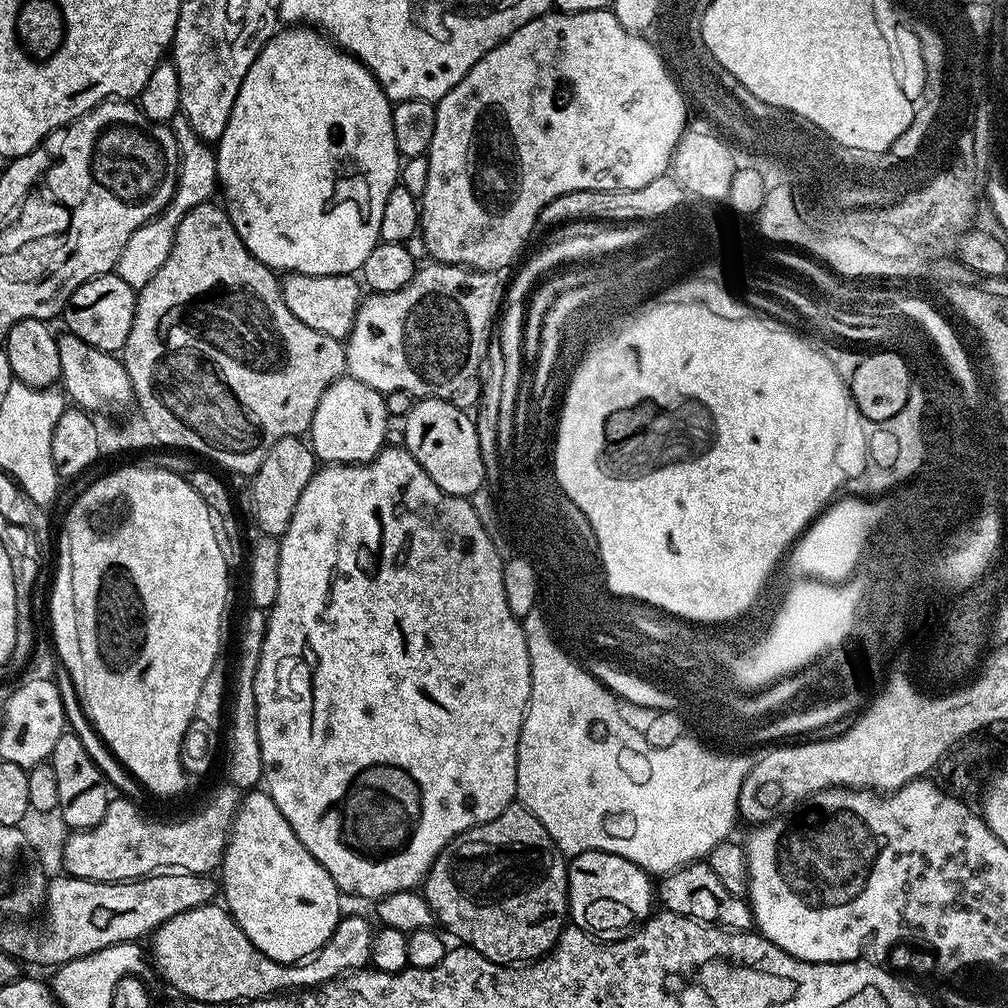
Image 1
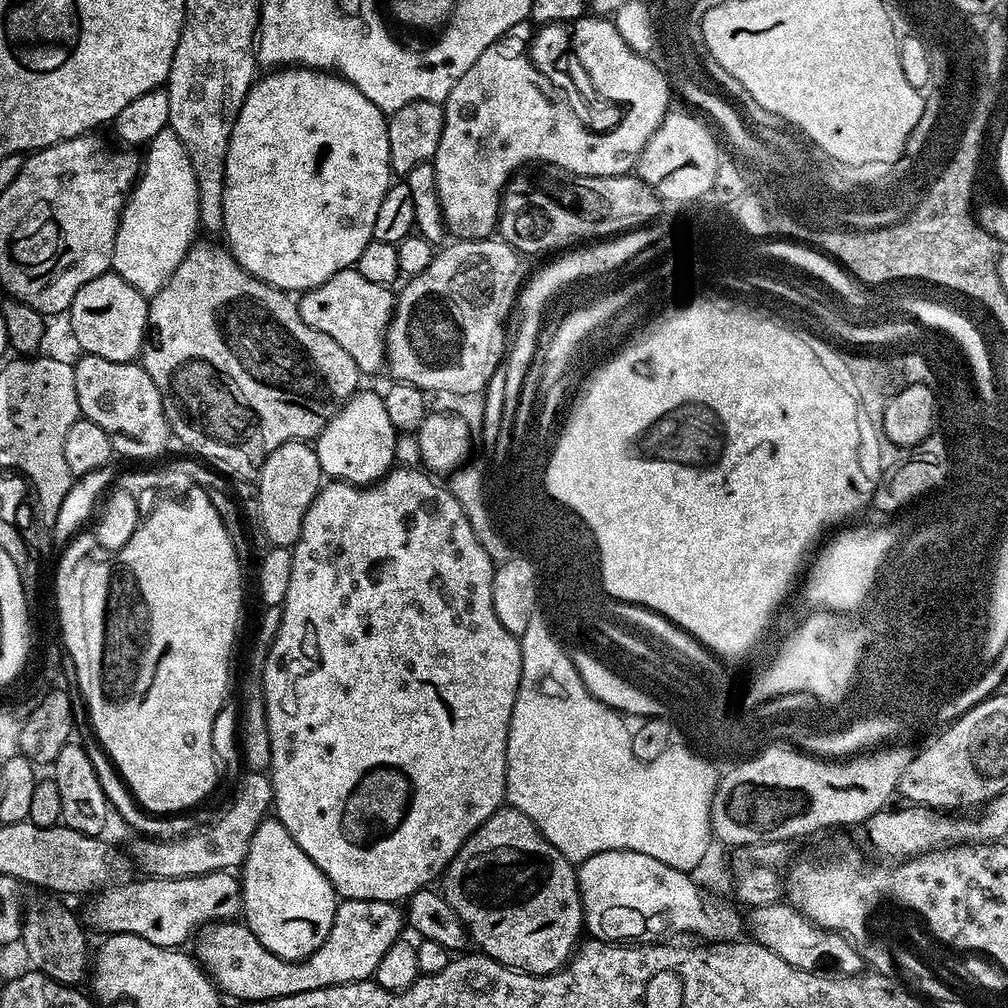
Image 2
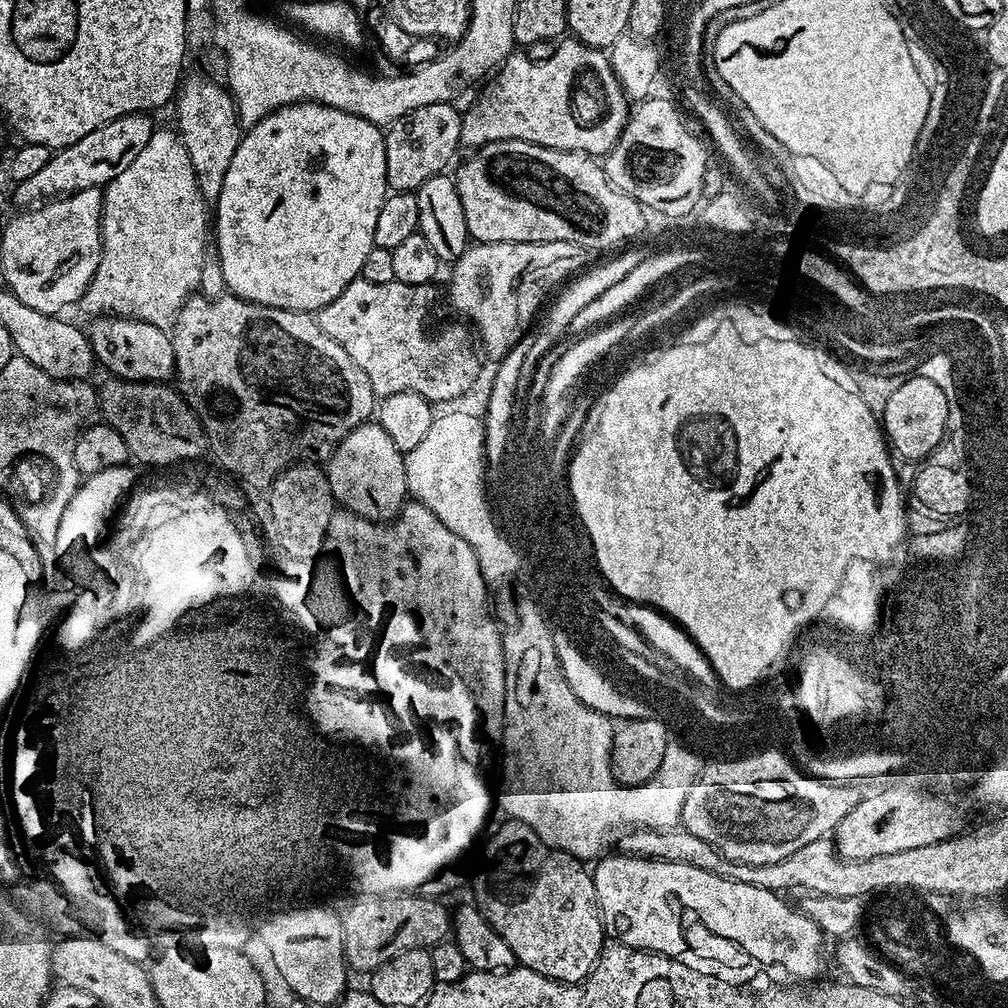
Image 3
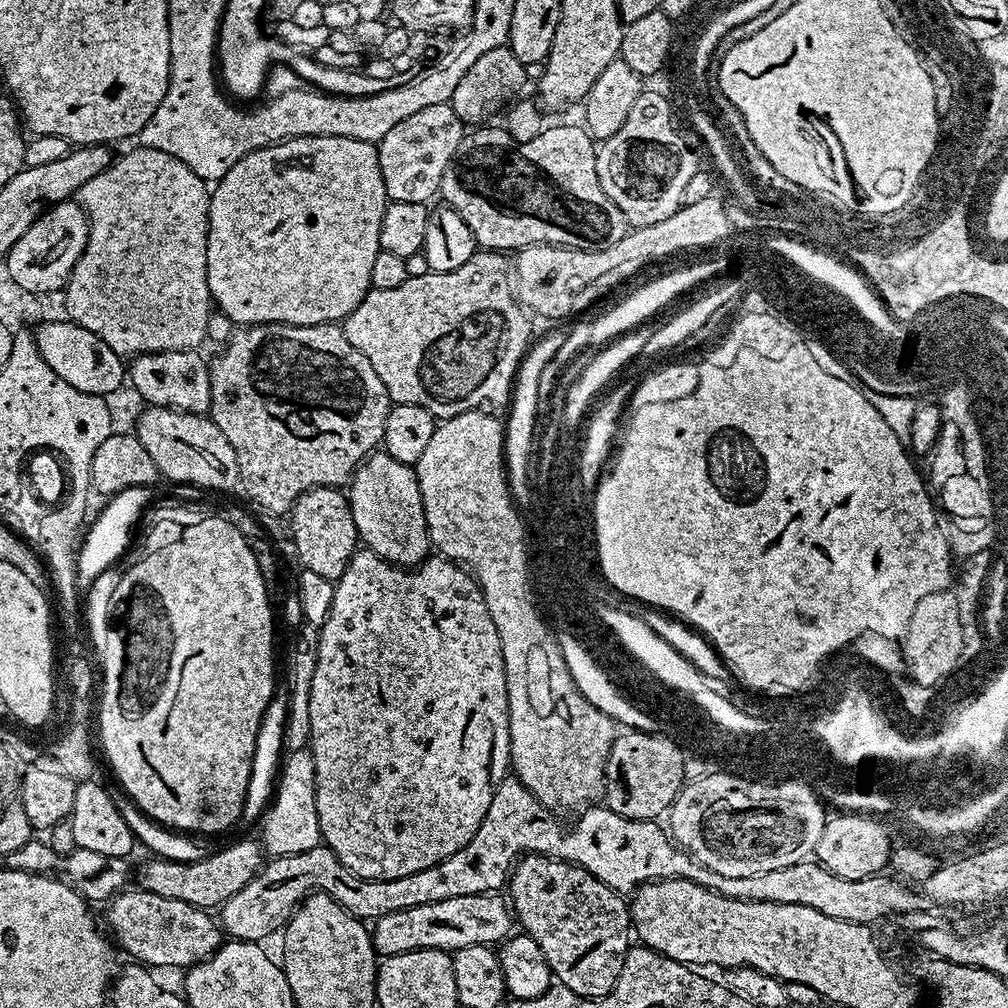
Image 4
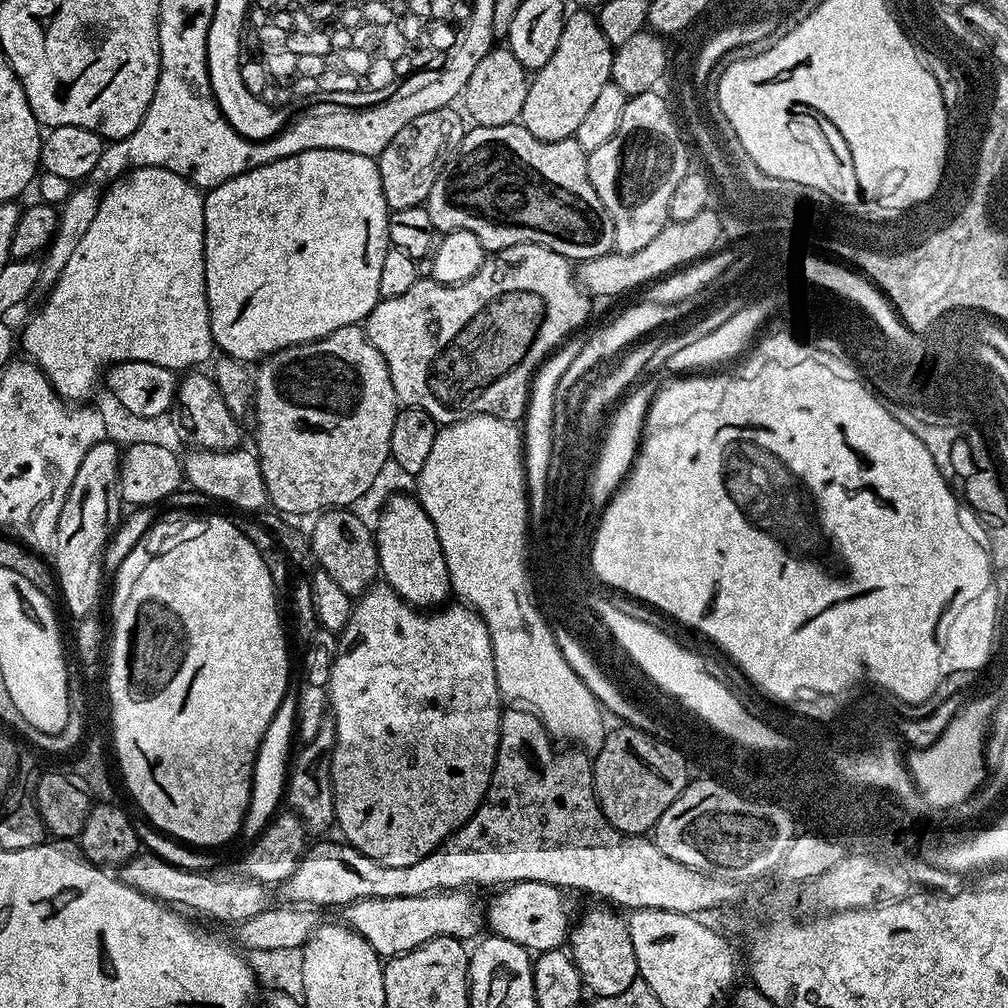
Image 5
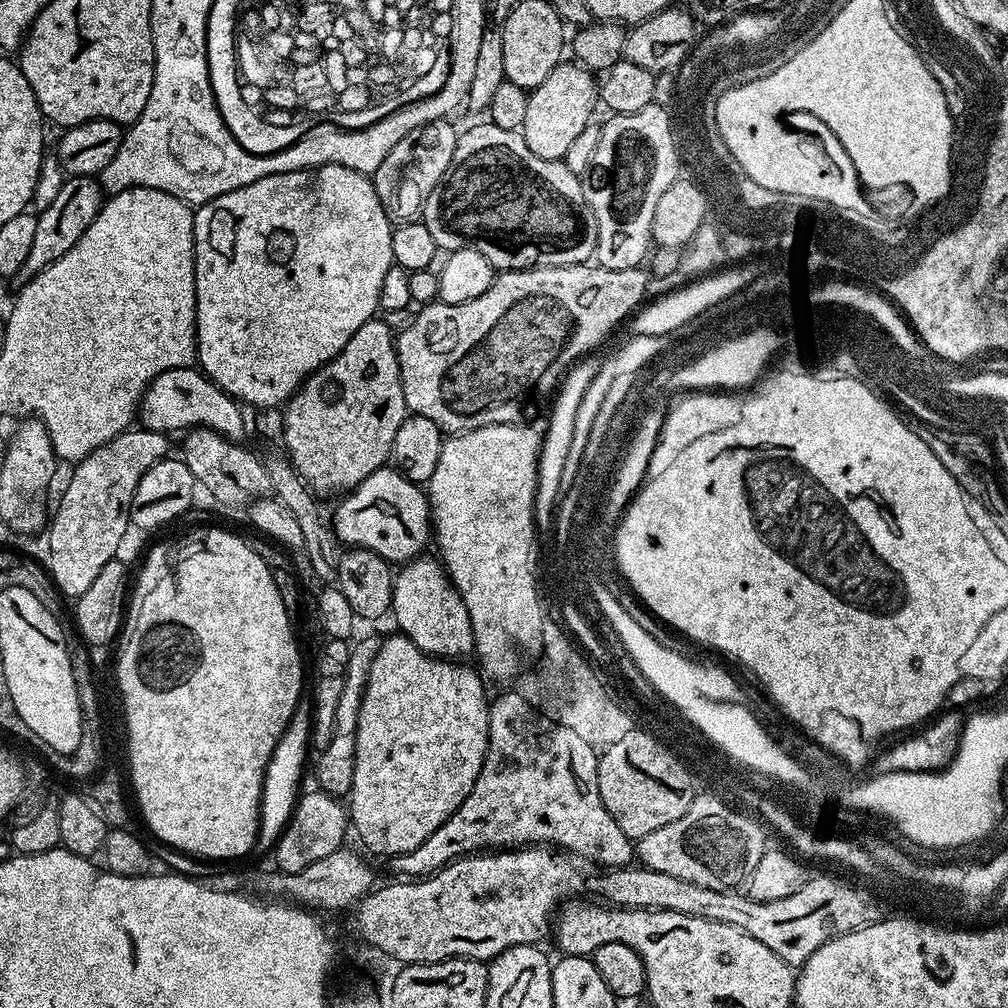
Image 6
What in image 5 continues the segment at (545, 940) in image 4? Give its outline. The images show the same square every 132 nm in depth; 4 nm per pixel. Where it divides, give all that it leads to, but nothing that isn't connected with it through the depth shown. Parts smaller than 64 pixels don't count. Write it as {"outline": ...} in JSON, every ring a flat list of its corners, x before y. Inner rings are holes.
{"outline":[[600,907,604,908,592,908,577,924,575,921,570,932,572,961,584,979,585,989,596,998,622,994,622,990,629,988,638,978,636,955,630,942,627,919,611,907]]}

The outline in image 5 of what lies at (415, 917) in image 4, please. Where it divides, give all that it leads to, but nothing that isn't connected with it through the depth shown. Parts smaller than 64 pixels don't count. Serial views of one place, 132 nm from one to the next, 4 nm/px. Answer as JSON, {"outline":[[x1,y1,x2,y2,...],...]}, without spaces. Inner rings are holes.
{"outline":[[520,880,517,884,506,884,489,904,486,904,486,928,493,936,510,938,518,946,527,948,529,953,549,952,569,939,568,900,561,889,546,882]]}

